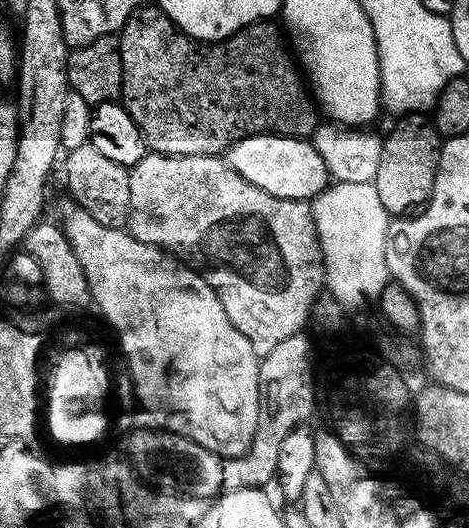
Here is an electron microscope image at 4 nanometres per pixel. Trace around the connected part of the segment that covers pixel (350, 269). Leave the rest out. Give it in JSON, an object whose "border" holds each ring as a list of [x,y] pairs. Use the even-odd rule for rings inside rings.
{"border":[[[333,182],[326,186],[323,193],[312,199],[311,205],[317,239],[321,245],[321,258],[325,261],[325,286],[328,293],[334,294],[347,308],[361,306],[364,302],[376,303],[385,285],[391,281],[385,255],[391,216],[379,201],[379,192],[375,192],[372,182],[363,184]]]}

